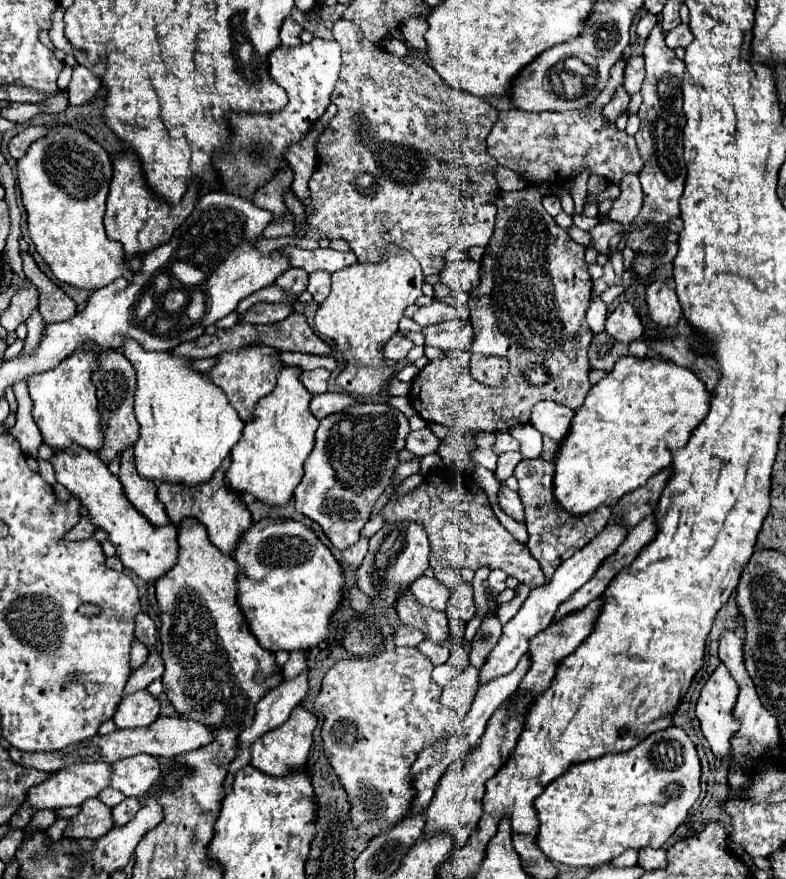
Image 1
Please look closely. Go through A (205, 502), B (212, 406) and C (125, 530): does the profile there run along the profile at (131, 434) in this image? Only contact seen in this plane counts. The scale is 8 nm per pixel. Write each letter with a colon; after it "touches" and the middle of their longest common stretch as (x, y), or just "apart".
A: apart
B: touches (133, 394)
C: touches (101, 458)

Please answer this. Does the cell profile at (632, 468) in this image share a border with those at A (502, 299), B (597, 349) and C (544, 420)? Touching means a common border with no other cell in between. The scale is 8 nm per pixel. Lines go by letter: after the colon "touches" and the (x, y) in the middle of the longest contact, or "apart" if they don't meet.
A: touches (584, 398)
B: touches (626, 355)
C: touches (569, 426)

